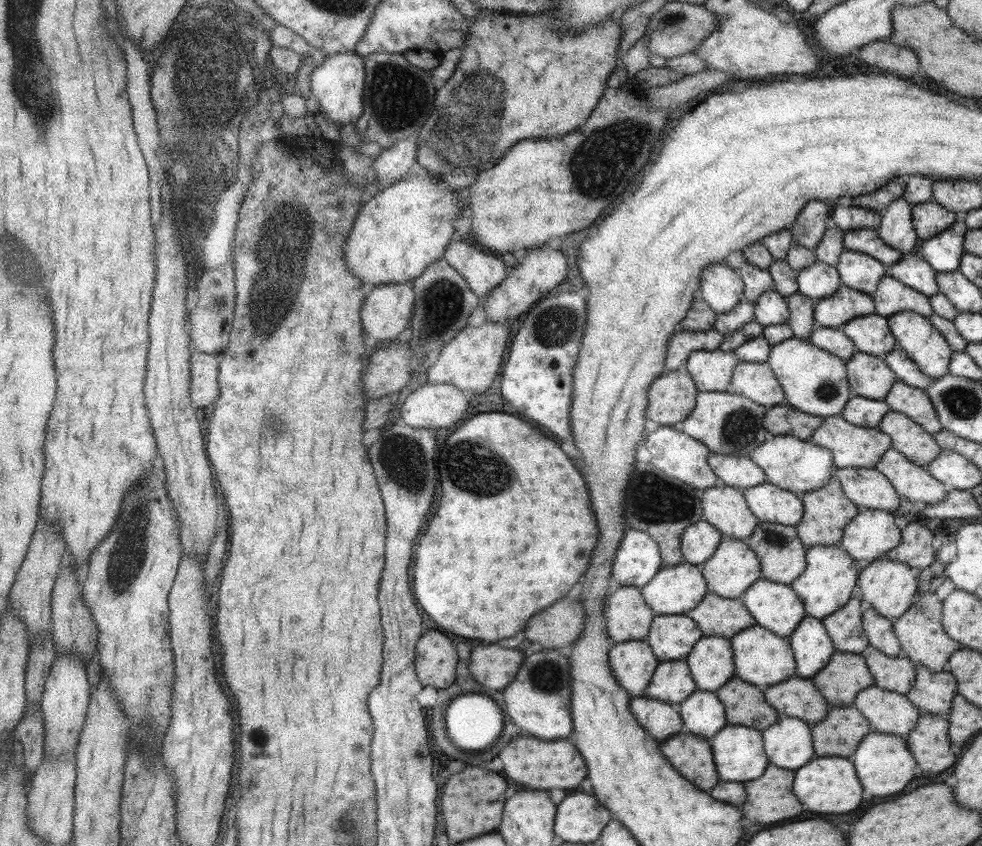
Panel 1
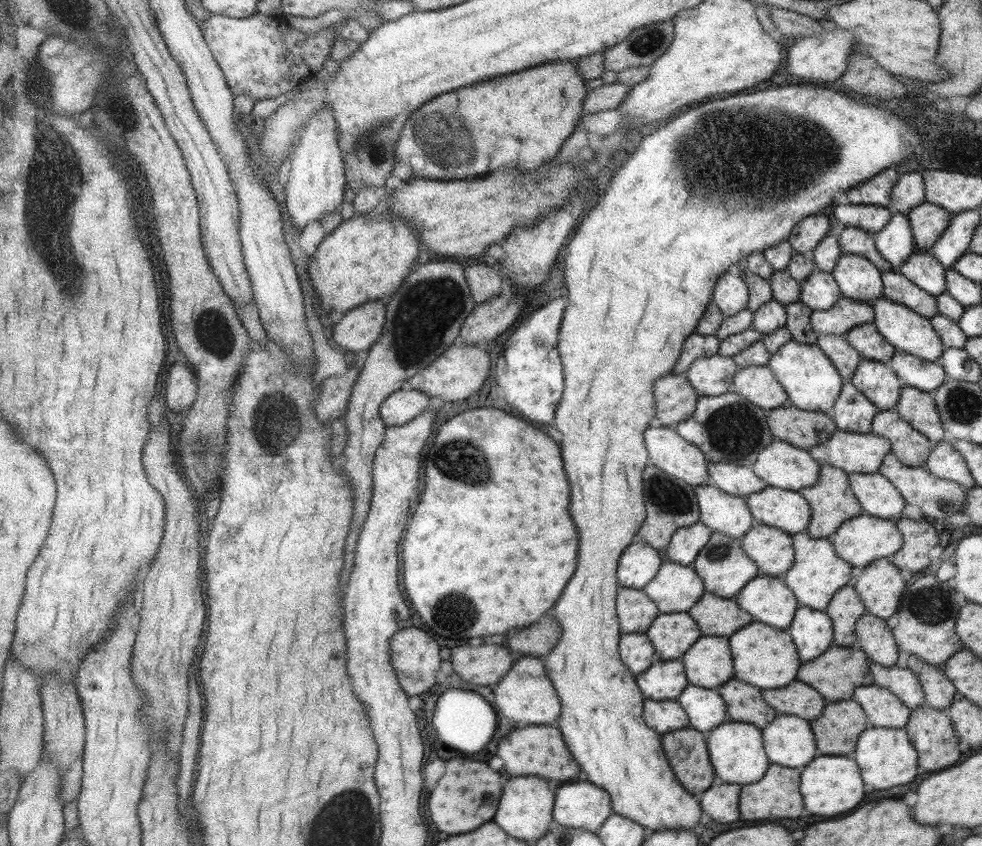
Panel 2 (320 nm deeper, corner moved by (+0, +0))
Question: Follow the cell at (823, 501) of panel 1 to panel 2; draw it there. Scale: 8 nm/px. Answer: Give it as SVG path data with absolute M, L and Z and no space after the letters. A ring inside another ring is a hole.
M820 465L819 478L813 486L801 488L799 493L811 507L811 518L806 532L813 538L829 538L841 526L842 522L862 513L861 505L850 489L848 474L840 468Z

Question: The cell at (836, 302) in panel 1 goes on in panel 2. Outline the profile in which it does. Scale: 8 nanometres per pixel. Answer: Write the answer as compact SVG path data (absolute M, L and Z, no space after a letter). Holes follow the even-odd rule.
M839 297L827 310L813 310L809 315L810 325L817 335L845 335L854 326L872 323L874 312L867 302Z

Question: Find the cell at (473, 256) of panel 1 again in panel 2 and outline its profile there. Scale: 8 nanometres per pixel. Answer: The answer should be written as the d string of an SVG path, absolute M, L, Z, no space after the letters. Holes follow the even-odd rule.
M472 265L464 268L464 275L476 305L502 292L502 278L494 267Z

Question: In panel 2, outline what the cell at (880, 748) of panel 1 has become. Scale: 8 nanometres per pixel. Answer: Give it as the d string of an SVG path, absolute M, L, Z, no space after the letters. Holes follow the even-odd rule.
M868 726L859 736L855 745L855 762L861 770L865 784L871 784L875 790L887 790L891 786L907 784L917 776L918 754L913 748L904 728L883 728Z

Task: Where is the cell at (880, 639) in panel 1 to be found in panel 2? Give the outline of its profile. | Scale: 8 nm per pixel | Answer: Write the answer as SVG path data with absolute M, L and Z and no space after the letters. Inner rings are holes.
M867 612L863 613L854 624L856 640L852 647L862 650L870 662L885 667L895 666L899 648L885 621Z

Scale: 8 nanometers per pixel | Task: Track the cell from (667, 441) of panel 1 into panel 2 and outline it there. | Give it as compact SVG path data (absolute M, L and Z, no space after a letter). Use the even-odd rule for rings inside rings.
M647 427L644 443L651 465L689 486L711 485L707 460L694 445L683 440L673 427Z

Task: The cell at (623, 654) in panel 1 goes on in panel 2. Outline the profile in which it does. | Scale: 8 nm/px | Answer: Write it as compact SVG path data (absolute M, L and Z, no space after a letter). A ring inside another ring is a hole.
M645 633L621 634L618 653L622 663L635 675L640 675L659 660Z

